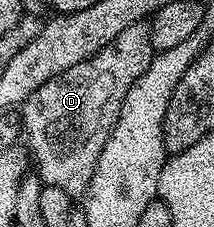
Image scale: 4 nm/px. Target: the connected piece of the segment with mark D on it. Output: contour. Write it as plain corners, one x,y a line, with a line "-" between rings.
145,23
133,24
128,26
128,30
120,30
120,34
116,34
116,38
112,38
112,42
108,42
99,52
92,54
84,62
76,62
76,66
44,82
20,105
20,128
25,139
26,136
30,139
30,152
38,163
36,175
41,178
43,185
58,186
71,198
81,197
85,193
100,150
110,137
128,90
150,65
150,31

